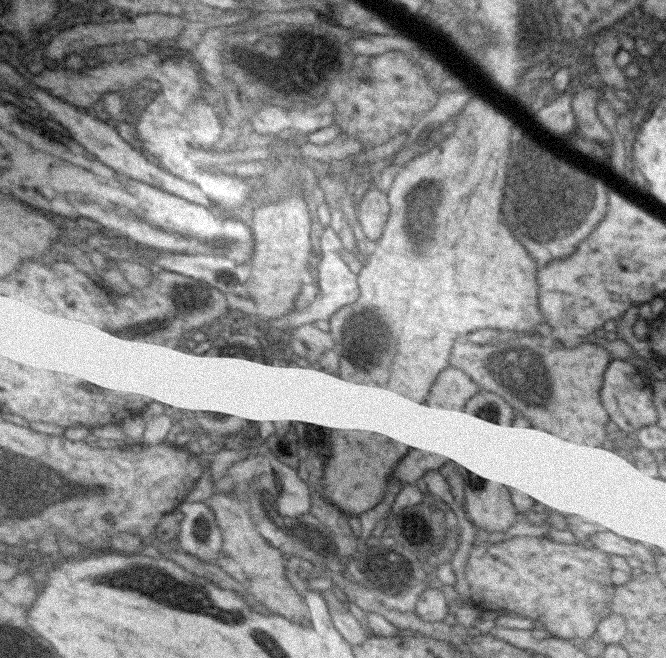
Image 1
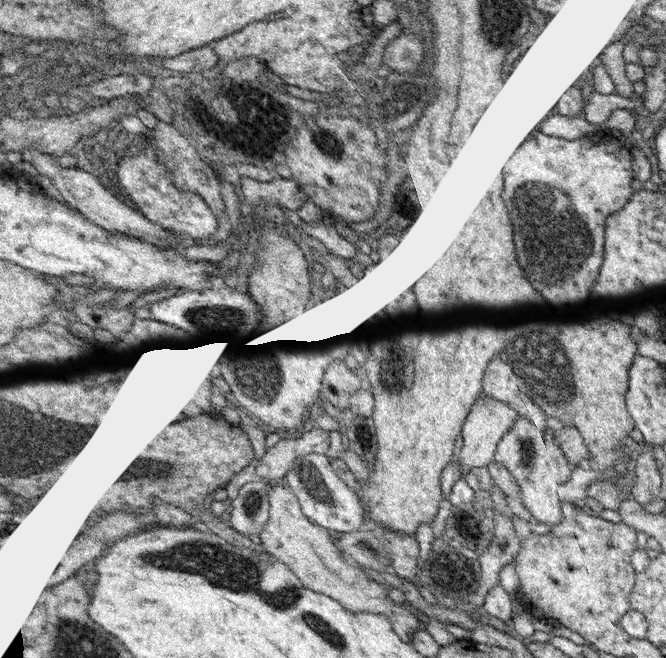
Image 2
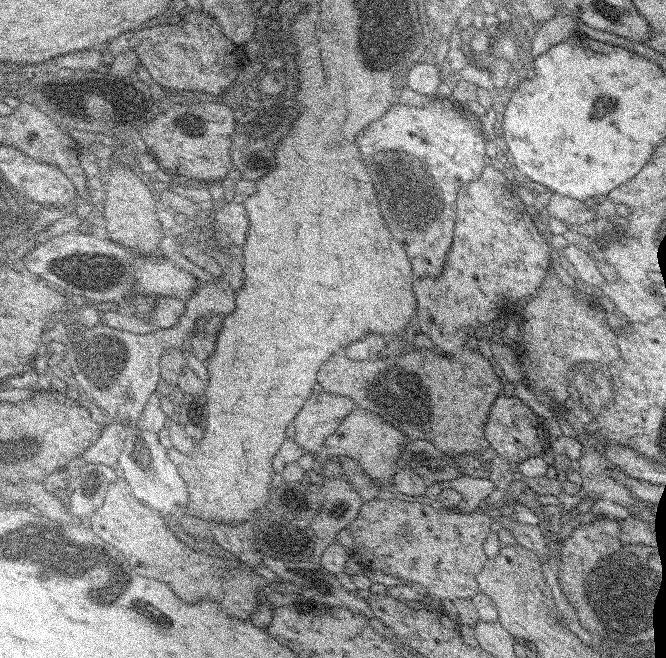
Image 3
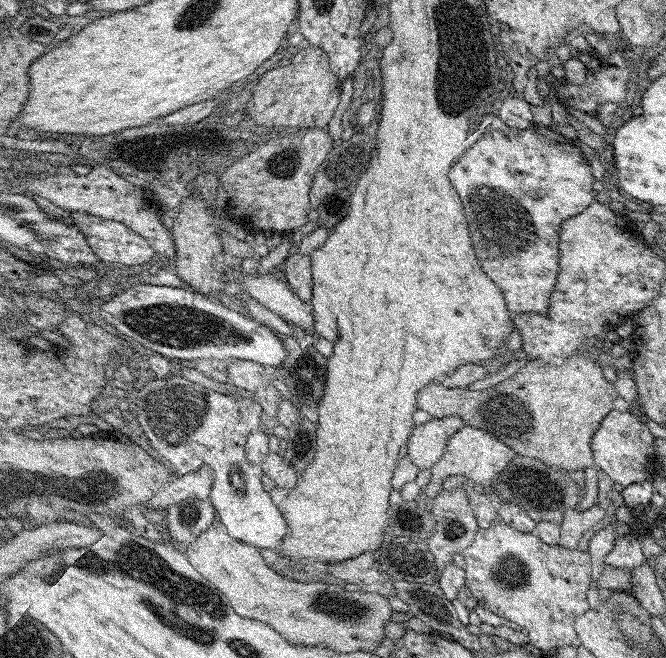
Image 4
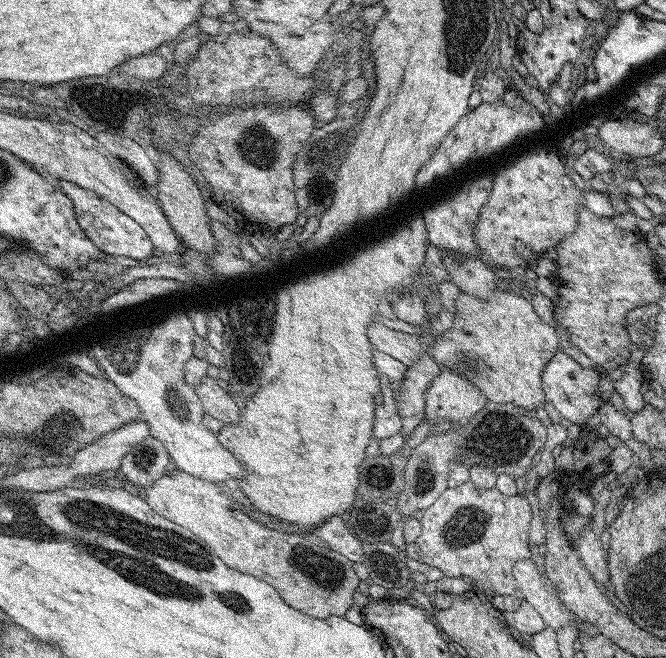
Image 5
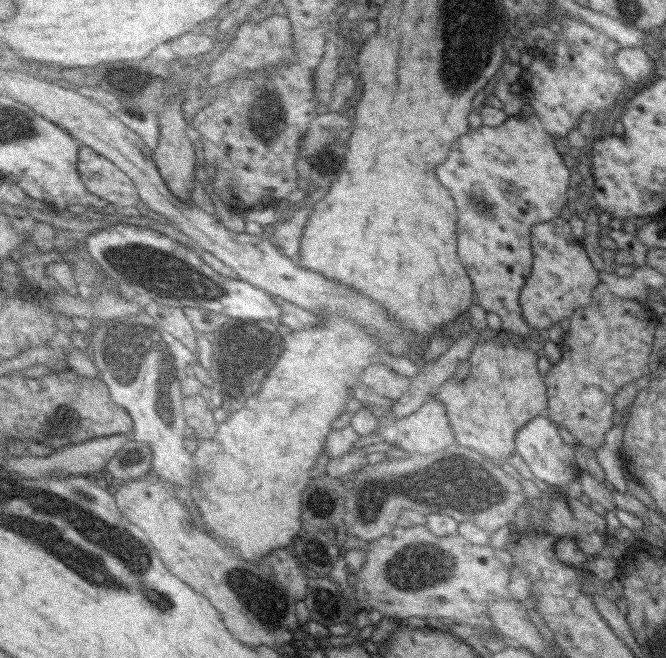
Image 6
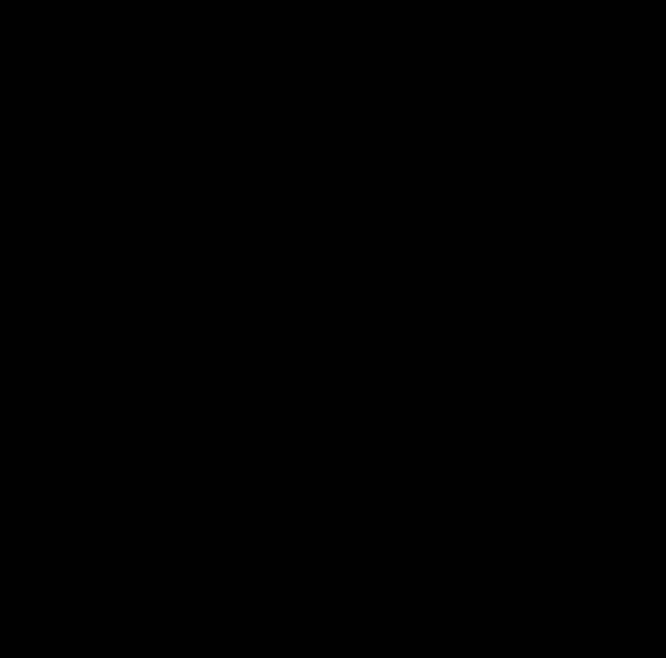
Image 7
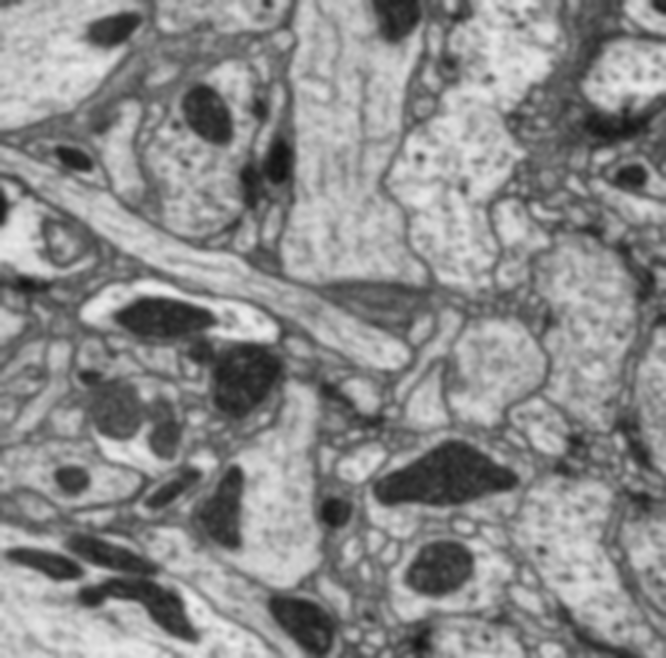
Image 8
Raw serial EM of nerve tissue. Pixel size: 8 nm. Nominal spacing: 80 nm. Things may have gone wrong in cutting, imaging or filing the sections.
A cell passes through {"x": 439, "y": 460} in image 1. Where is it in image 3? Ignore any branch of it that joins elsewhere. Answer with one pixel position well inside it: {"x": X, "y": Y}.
{"x": 325, "y": 414}

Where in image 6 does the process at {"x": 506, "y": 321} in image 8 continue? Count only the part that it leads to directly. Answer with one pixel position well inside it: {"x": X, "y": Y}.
{"x": 501, "y": 391}

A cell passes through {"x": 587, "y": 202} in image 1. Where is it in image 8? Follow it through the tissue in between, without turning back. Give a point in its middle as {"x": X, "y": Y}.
{"x": 453, "y": 165}

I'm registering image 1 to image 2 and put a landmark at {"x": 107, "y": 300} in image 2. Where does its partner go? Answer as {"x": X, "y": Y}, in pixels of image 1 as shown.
{"x": 119, "y": 244}

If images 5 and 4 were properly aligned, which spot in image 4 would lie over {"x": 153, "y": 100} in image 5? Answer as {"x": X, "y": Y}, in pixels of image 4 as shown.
{"x": 197, "y": 135}

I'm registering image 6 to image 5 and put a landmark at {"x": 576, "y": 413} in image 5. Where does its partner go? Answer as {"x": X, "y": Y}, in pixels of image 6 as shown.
{"x": 557, "y": 481}

